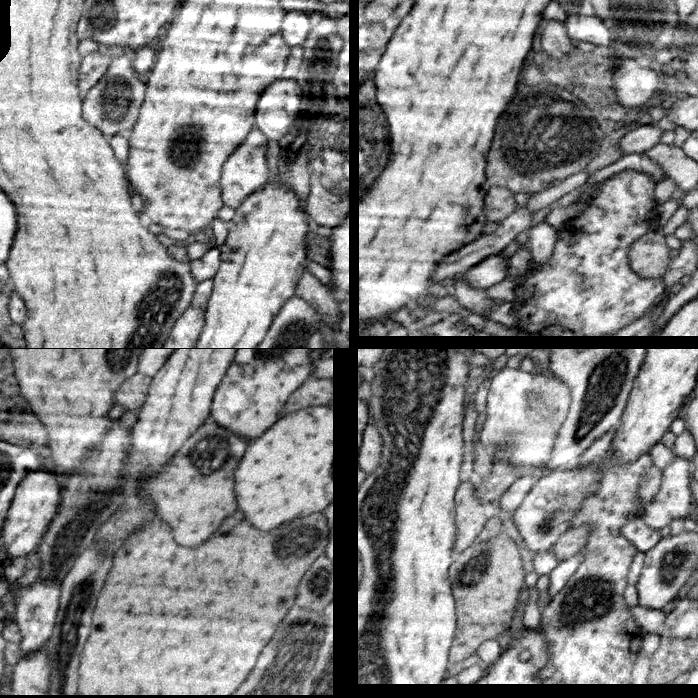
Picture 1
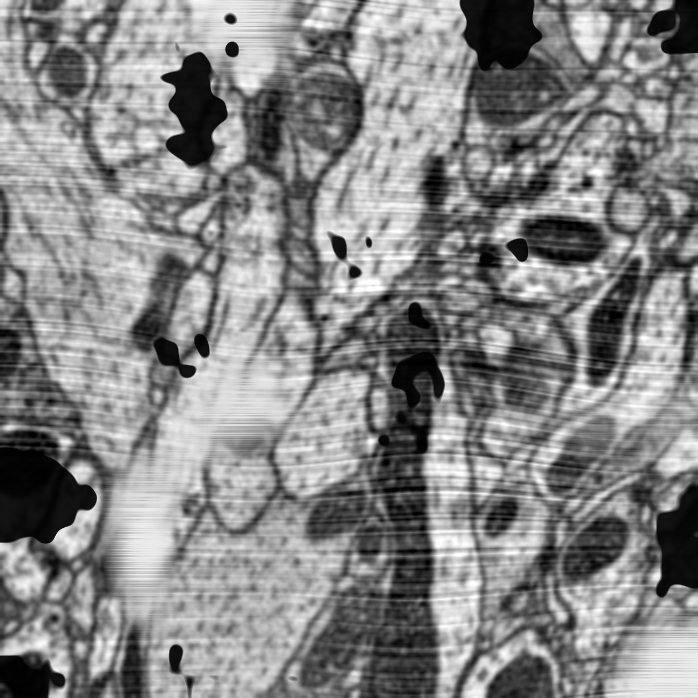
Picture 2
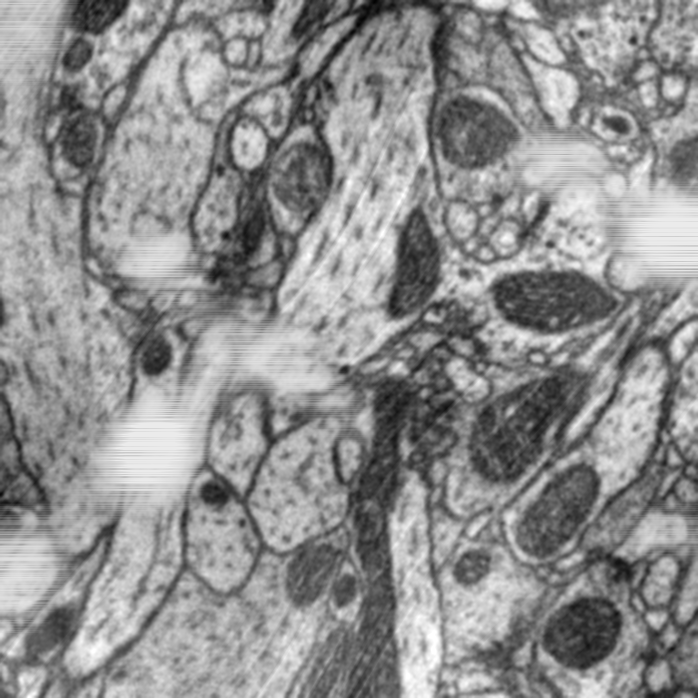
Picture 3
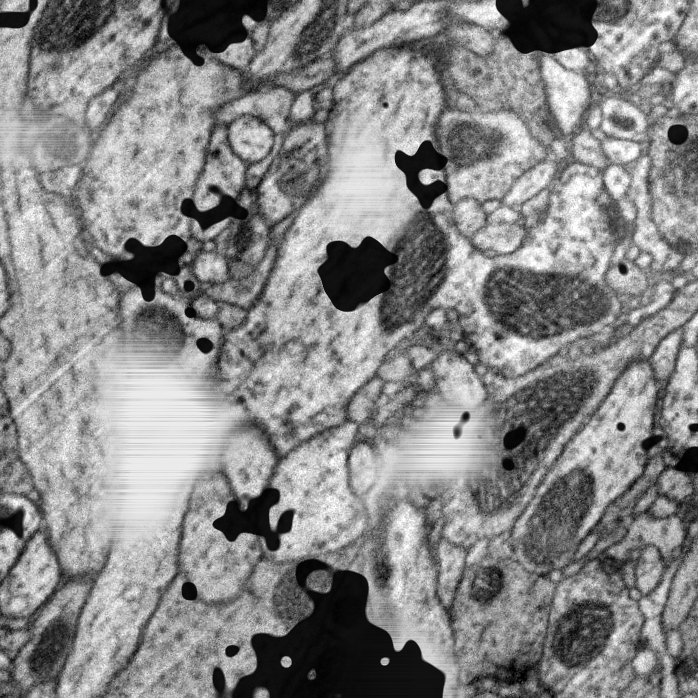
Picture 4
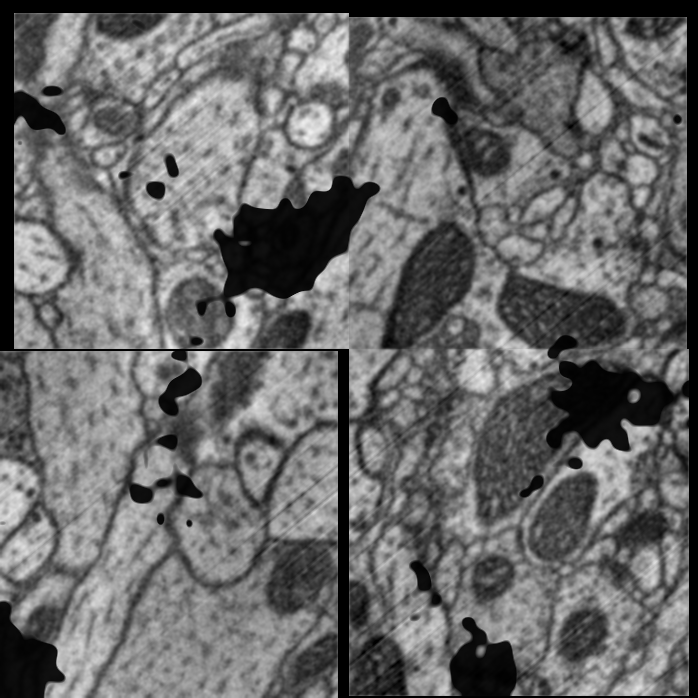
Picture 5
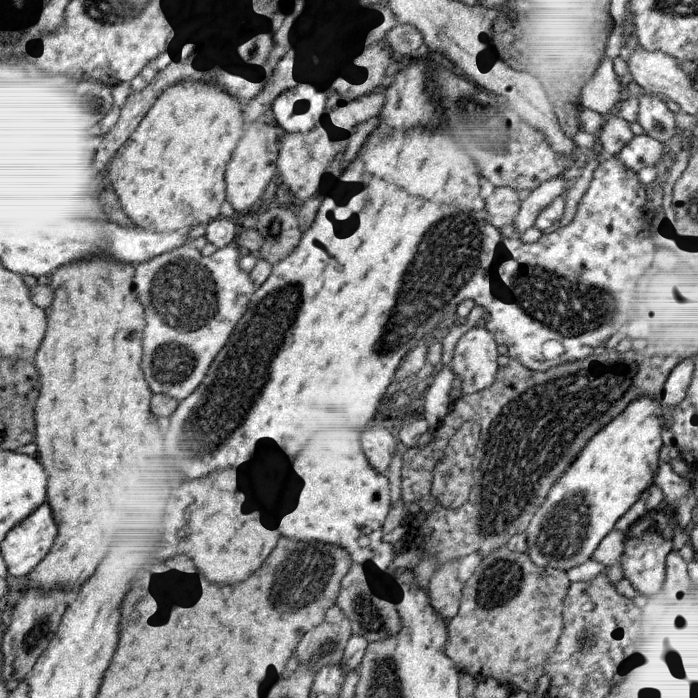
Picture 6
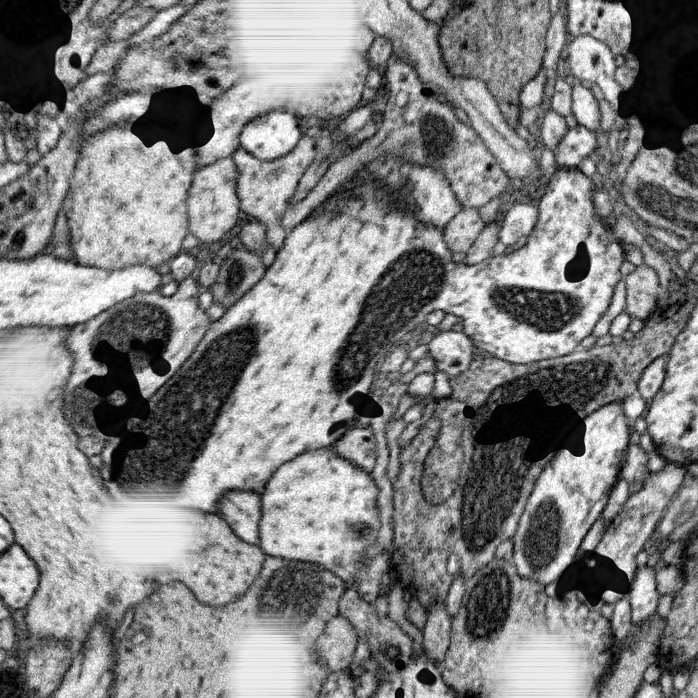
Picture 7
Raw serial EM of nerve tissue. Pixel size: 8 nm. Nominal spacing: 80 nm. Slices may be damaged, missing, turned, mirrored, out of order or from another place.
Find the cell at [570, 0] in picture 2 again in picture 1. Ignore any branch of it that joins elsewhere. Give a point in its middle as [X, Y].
[586, 28]

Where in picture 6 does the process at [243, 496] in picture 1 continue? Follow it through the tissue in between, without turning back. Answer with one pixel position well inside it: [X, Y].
[331, 495]

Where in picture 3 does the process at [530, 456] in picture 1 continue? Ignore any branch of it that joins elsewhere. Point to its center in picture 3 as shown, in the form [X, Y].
[473, 387]

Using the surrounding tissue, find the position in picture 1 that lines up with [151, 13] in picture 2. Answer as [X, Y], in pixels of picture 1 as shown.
[196, 49]

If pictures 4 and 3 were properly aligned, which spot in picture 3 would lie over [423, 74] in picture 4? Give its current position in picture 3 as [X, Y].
[406, 51]

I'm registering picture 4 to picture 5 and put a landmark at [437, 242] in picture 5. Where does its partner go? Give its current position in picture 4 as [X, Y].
[412, 236]

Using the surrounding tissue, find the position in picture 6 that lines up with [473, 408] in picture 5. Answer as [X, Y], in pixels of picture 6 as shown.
[480, 410]

